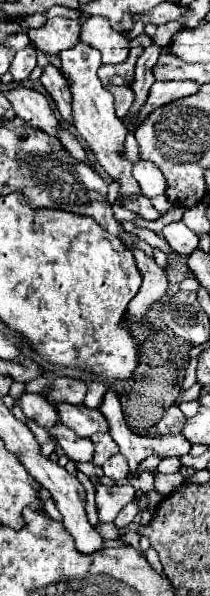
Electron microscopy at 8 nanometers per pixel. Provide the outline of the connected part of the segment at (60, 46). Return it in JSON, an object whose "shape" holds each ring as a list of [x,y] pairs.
{"shape":[[[53,17],[41,29],[29,29],[29,39],[35,47],[39,47],[45,53],[59,53],[79,43],[79,29],[79,19]]]}

